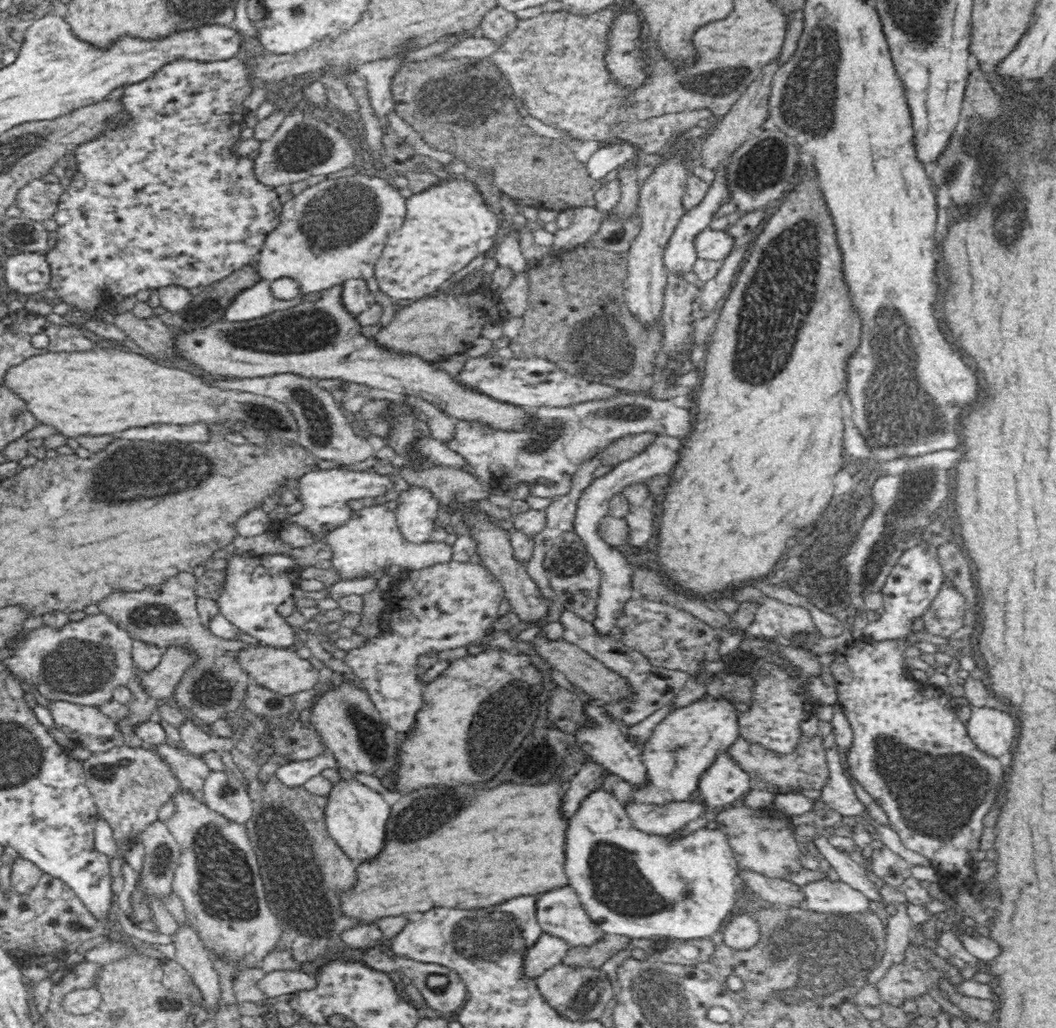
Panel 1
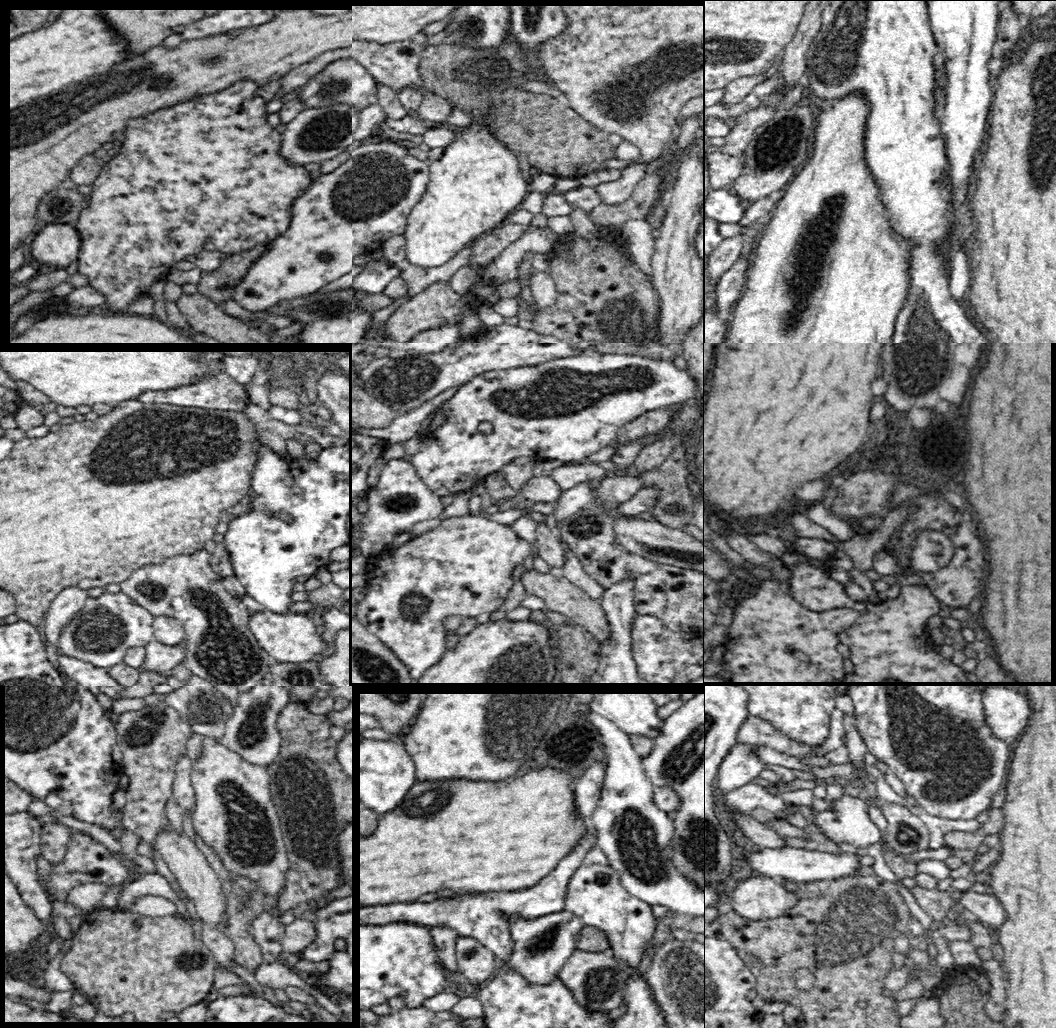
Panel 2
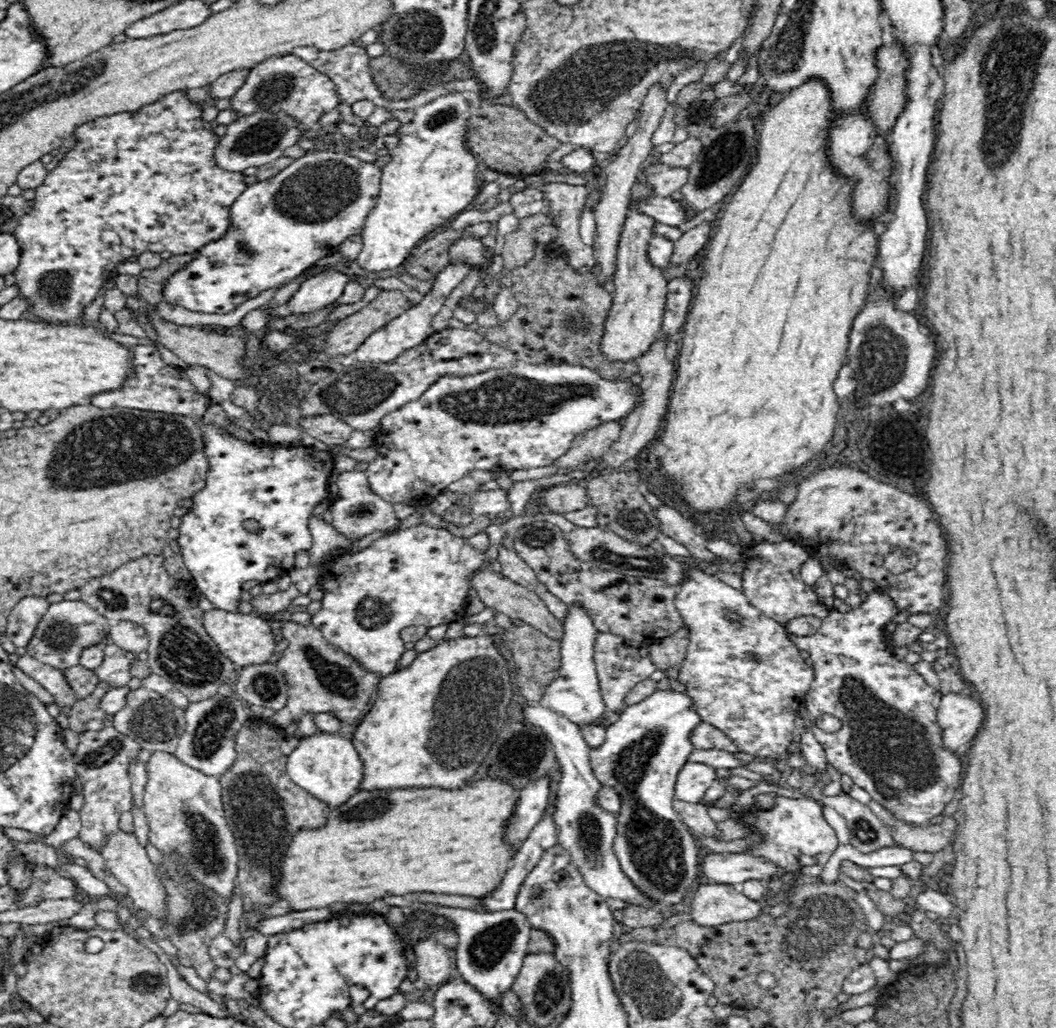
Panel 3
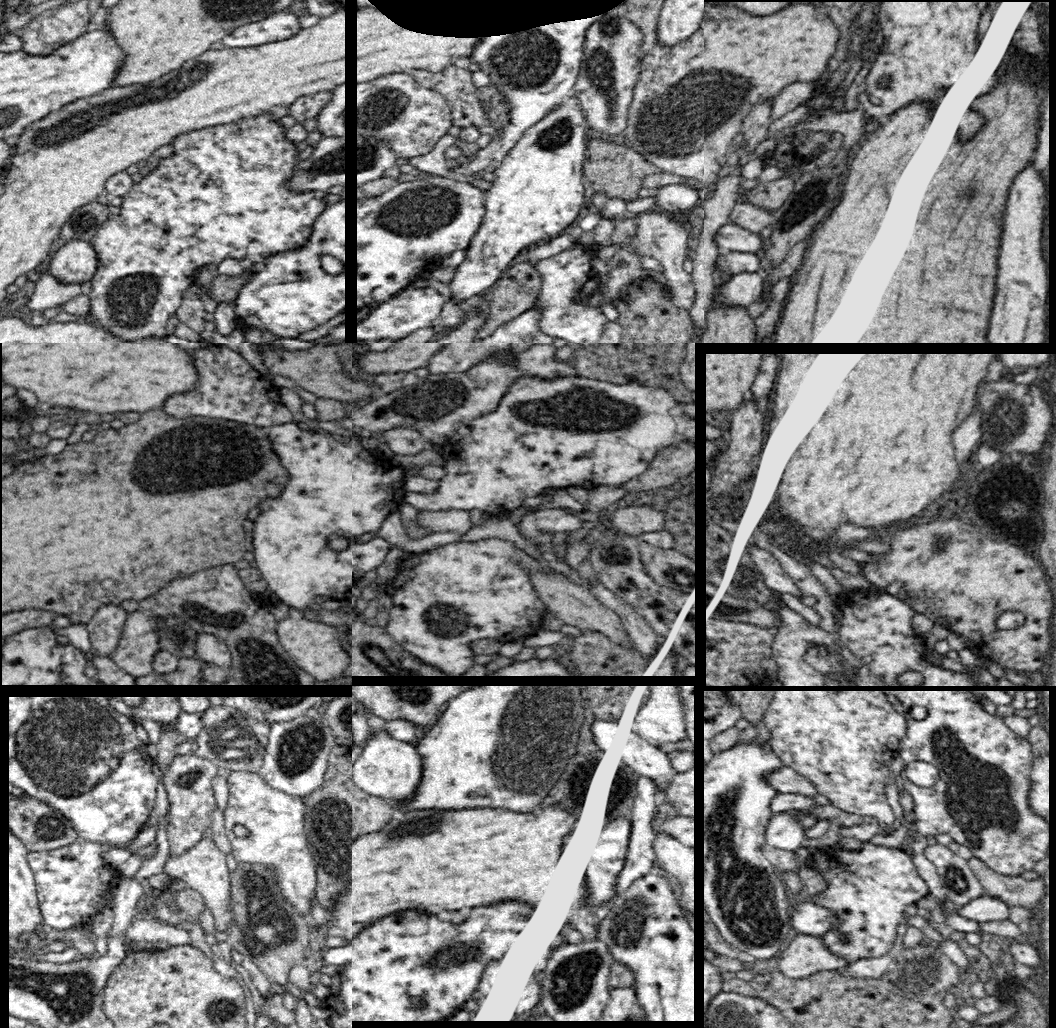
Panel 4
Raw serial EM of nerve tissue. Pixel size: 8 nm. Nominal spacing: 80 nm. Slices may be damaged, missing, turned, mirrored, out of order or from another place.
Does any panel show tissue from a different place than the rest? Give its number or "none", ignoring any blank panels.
none

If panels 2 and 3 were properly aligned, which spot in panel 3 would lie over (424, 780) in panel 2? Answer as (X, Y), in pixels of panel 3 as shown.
(377, 781)

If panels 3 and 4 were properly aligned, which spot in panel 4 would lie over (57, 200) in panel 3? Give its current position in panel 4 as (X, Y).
(143, 207)

